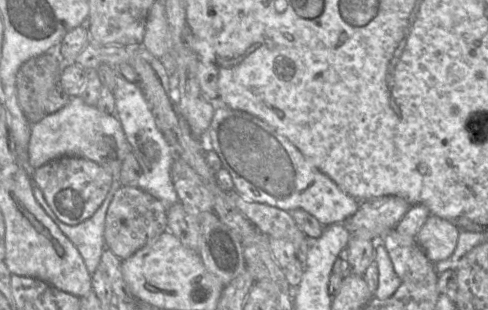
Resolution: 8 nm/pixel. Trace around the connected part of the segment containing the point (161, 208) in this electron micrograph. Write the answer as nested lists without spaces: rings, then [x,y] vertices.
[[[122,185],[114,194],[106,213],[104,228],[106,248],[120,260],[129,258],[168,230],[166,209],[167,207],[160,200],[138,186]]]

